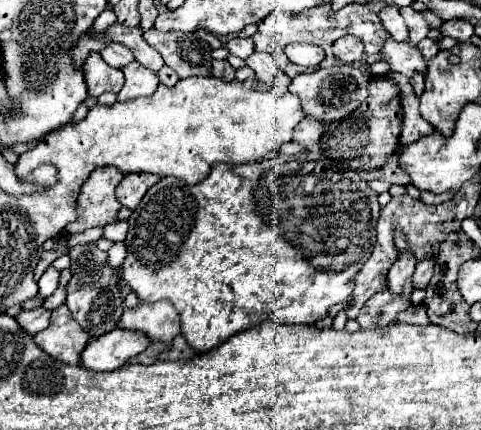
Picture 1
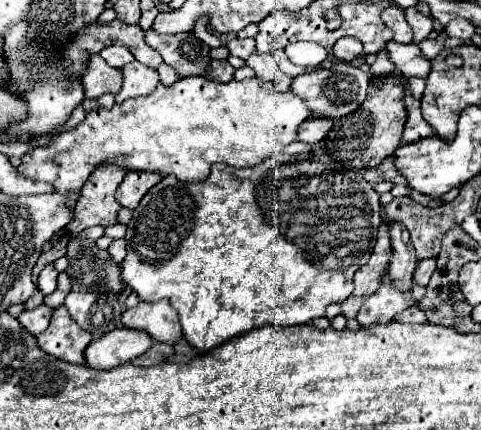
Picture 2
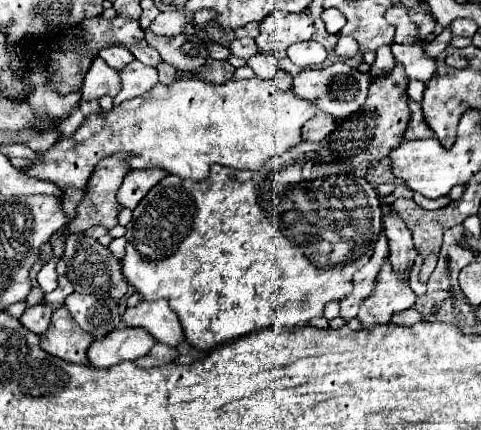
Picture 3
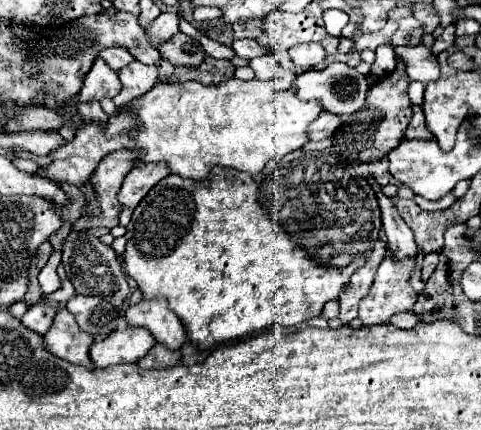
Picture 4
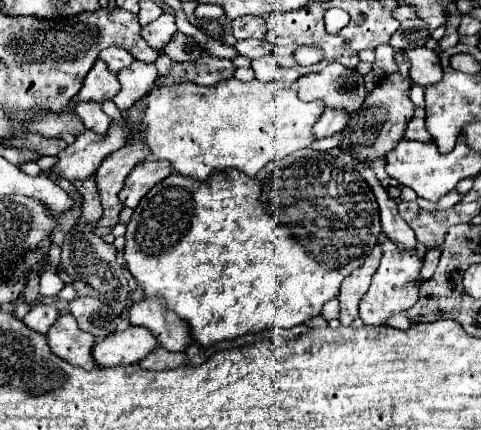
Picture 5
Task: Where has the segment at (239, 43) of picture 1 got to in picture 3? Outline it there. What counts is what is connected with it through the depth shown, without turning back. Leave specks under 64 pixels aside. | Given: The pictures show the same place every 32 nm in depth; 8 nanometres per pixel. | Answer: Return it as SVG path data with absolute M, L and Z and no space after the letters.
M252 38L234 40L234 42L230 44L230 50L232 50L234 56L240 56L240 58L244 58L244 60L248 60L248 58L260 54L260 50L258 50L258 46L256 46L256 42L254 42Z

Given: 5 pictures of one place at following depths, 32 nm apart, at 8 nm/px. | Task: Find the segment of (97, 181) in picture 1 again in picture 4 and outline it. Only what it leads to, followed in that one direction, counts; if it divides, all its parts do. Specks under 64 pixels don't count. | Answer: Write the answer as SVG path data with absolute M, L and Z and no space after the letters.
M120 150L120 152L106 156L100 162L96 172L92 174L92 184L94 184L102 214L100 216L86 216L82 210L82 218L72 228L94 228L94 226L114 228L118 224L118 214L122 210L122 204L118 202L116 194L126 178L126 174L134 168L132 160L136 160L136 156L140 156L140 152Z

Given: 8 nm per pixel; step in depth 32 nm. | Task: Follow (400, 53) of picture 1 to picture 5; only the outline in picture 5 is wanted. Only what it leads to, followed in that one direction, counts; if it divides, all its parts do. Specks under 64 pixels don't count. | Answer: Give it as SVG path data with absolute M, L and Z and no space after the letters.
M414 48L406 52L410 58L410 78L420 84L420 86L428 86L428 84L436 84L442 78L442 64L440 64L440 56L430 50L430 48Z

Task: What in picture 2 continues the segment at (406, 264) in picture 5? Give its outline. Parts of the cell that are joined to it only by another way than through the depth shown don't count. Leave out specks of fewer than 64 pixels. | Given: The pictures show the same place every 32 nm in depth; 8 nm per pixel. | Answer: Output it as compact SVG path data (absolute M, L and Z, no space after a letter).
M386 272L382 276L382 282L380 282L380 288L362 304L356 320L368 328L372 324L388 324L392 322L392 318L414 306L414 298L412 298L412 292L410 290L398 290L390 278L390 274Z

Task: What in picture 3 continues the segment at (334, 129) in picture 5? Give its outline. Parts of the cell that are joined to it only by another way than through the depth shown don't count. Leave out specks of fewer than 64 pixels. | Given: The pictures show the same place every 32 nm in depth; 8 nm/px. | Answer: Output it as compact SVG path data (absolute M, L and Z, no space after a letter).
M320 112L320 114L316 114L316 116L304 126L304 132L302 132L302 134L304 134L304 140L320 142L320 140L328 138L328 136L334 132L336 124L338 124L338 118Z

